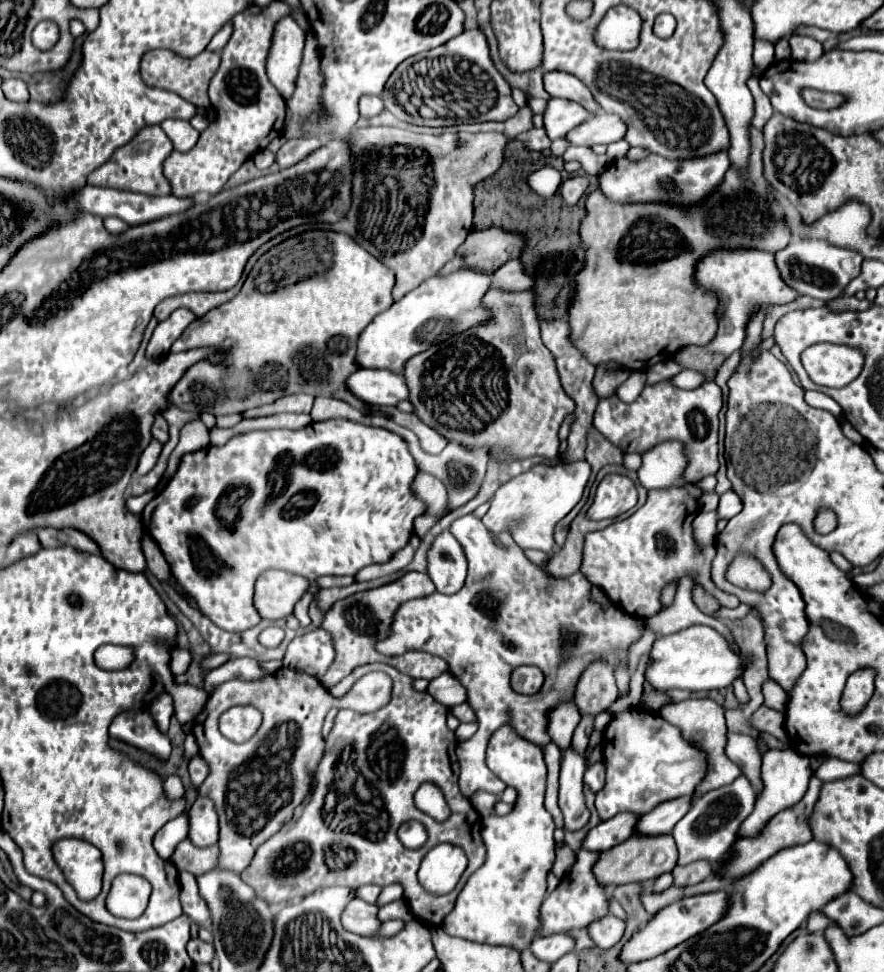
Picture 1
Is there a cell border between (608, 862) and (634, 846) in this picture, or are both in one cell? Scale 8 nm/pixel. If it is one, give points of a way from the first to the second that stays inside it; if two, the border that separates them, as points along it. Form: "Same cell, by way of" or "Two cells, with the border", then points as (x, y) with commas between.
Same cell, by way of (621, 851)

